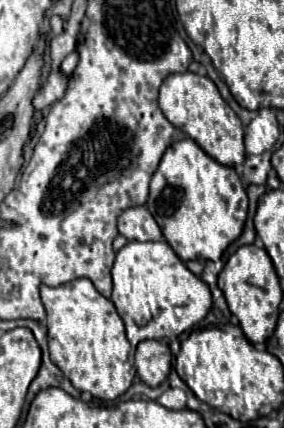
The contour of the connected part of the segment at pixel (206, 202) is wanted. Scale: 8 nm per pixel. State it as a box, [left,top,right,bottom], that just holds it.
[146,138,248,262]

